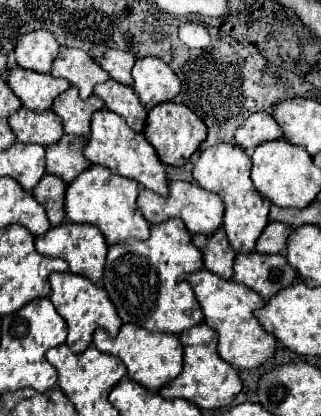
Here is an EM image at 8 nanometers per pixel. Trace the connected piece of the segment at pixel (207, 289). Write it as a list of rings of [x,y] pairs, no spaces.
[[[203,269],[201,273],[191,273],[187,275],[187,281],[191,283],[195,297],[203,309],[205,323],[217,333],[217,351],[221,359],[225,359],[229,365],[237,369],[257,369],[259,365],[267,363],[273,353],[275,353],[275,343],[277,339],[263,331],[259,321],[255,319],[255,311],[265,305],[265,299],[257,295],[255,291],[249,291],[247,287],[241,287],[241,283],[235,281],[225,281],[211,271]]]

